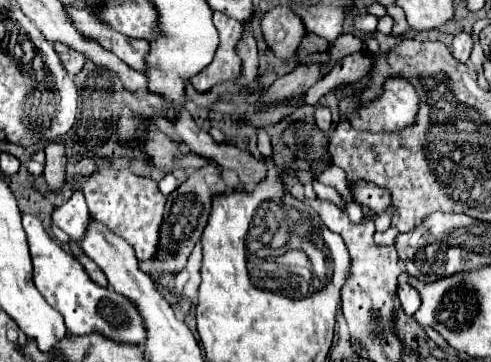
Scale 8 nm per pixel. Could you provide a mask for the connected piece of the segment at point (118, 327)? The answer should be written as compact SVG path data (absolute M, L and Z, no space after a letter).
M22 215L22 227L28 237L30 257L34 265L34 285L46 297L46 301L64 317L66 329L70 335L88 335L100 333L118 343L136 343L144 345L144 319L140 319L140 311L124 299L124 295L112 291L110 287L96 285L84 267L64 251L54 239L44 231L42 223L34 215Z

